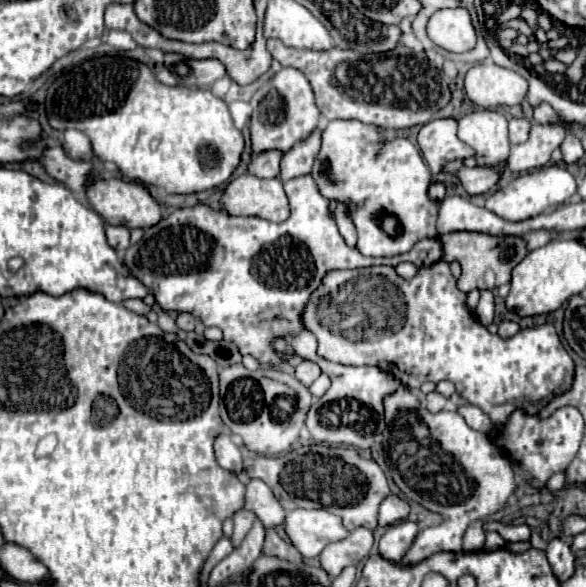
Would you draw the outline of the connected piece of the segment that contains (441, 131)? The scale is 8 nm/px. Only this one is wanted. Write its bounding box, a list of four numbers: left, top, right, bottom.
[418,118,474,174]

